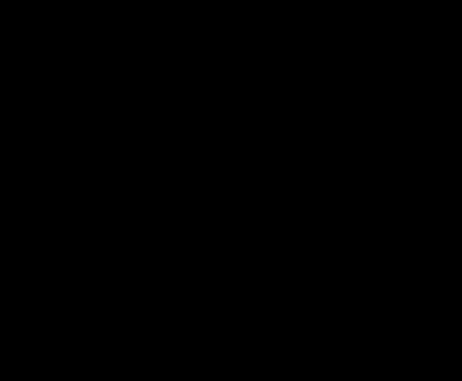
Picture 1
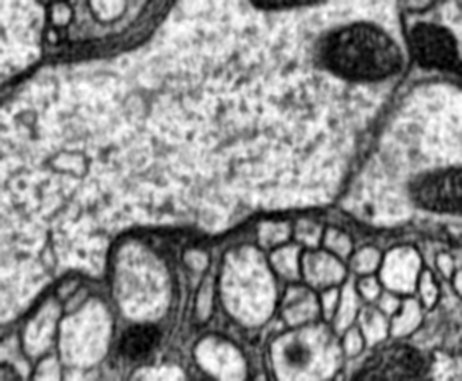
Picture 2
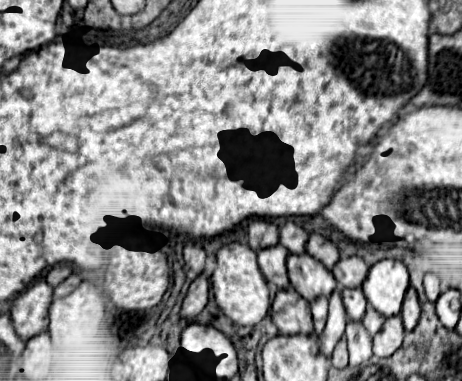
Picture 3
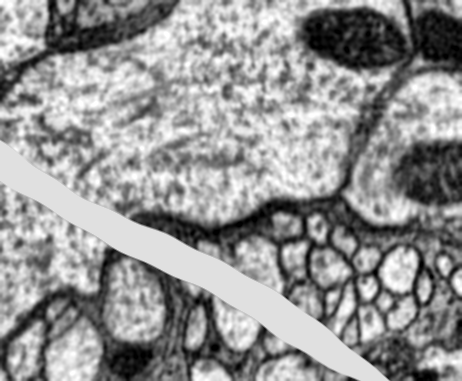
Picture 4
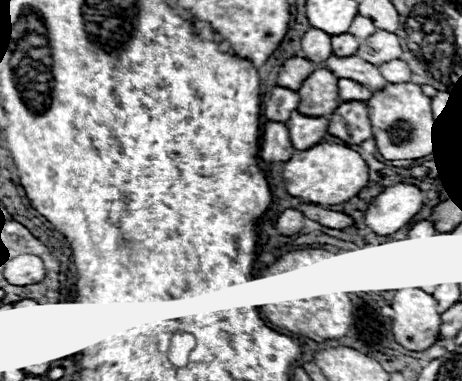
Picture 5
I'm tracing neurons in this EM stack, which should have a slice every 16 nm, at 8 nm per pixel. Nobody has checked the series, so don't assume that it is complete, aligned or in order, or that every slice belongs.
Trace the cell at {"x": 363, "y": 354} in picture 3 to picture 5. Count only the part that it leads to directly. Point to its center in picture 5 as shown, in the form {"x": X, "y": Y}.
{"x": 381, "y": 47}

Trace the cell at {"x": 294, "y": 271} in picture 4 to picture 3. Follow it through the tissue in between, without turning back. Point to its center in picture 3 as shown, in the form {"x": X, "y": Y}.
{"x": 272, "y": 263}

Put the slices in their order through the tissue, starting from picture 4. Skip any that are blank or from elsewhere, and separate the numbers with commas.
4, 3, 2, 5

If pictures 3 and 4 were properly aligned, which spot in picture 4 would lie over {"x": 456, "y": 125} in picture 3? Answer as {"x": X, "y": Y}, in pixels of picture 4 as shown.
{"x": 461, "y": 83}

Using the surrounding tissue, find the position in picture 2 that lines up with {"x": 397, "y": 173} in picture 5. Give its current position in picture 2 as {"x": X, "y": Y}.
{"x": 257, "y": 357}

